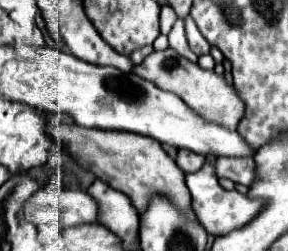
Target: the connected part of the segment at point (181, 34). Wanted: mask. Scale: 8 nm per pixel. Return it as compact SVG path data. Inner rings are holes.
M177 19L177 23L173 25L173 29L169 33L169 47L175 49L181 57L197 63L197 55L189 49L189 43L187 43L187 37L185 37L185 27L183 27L181 19Z

